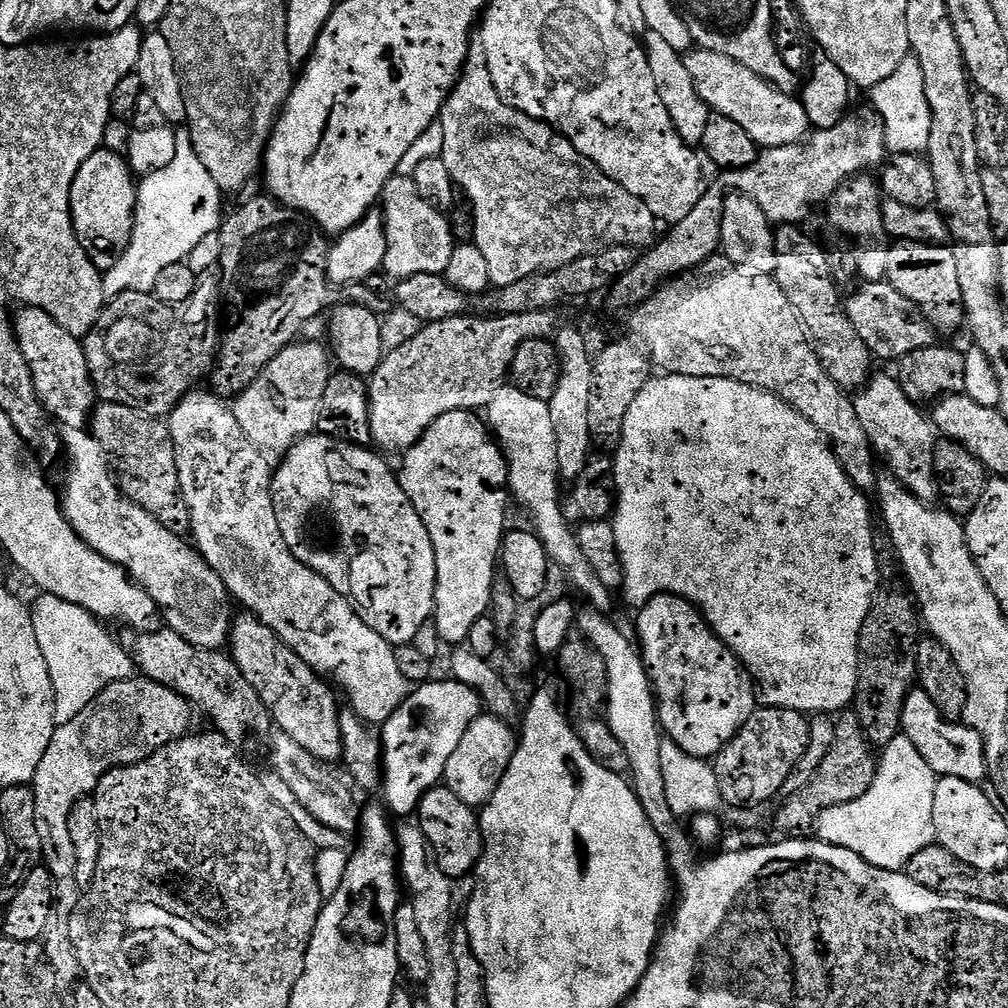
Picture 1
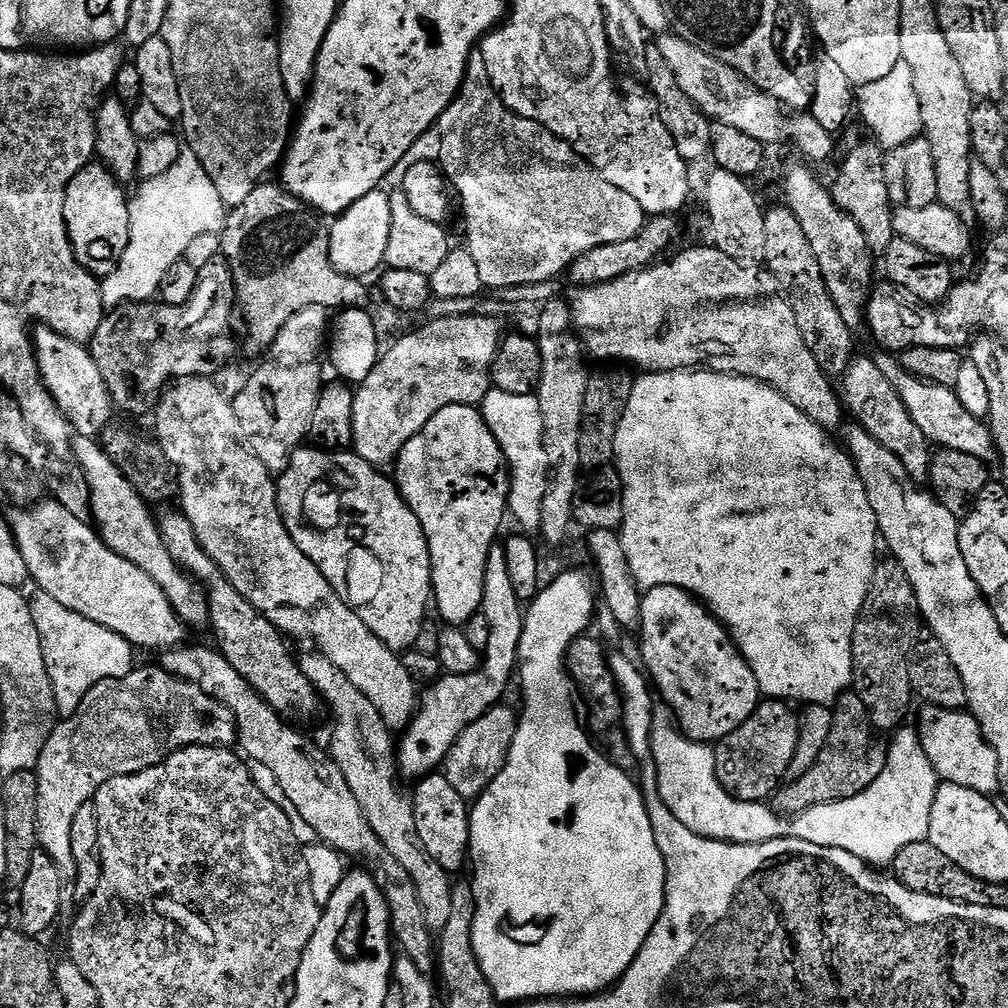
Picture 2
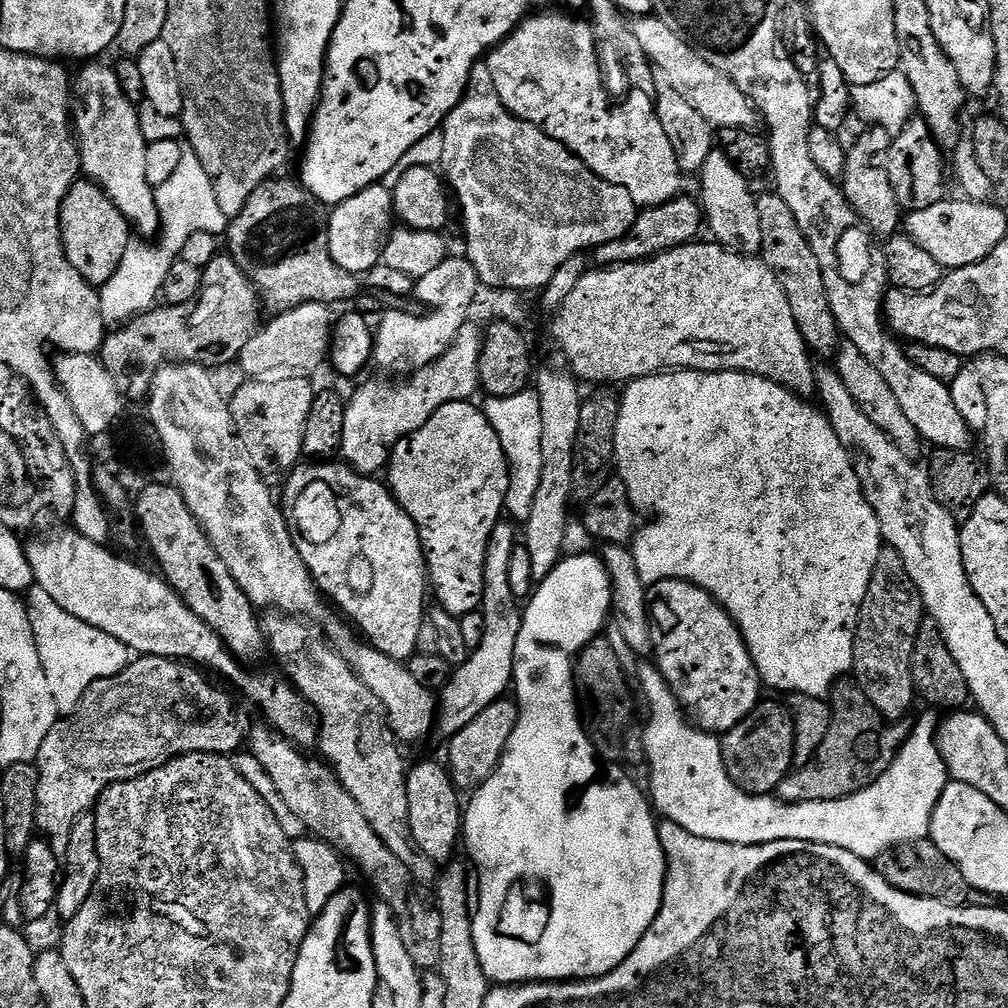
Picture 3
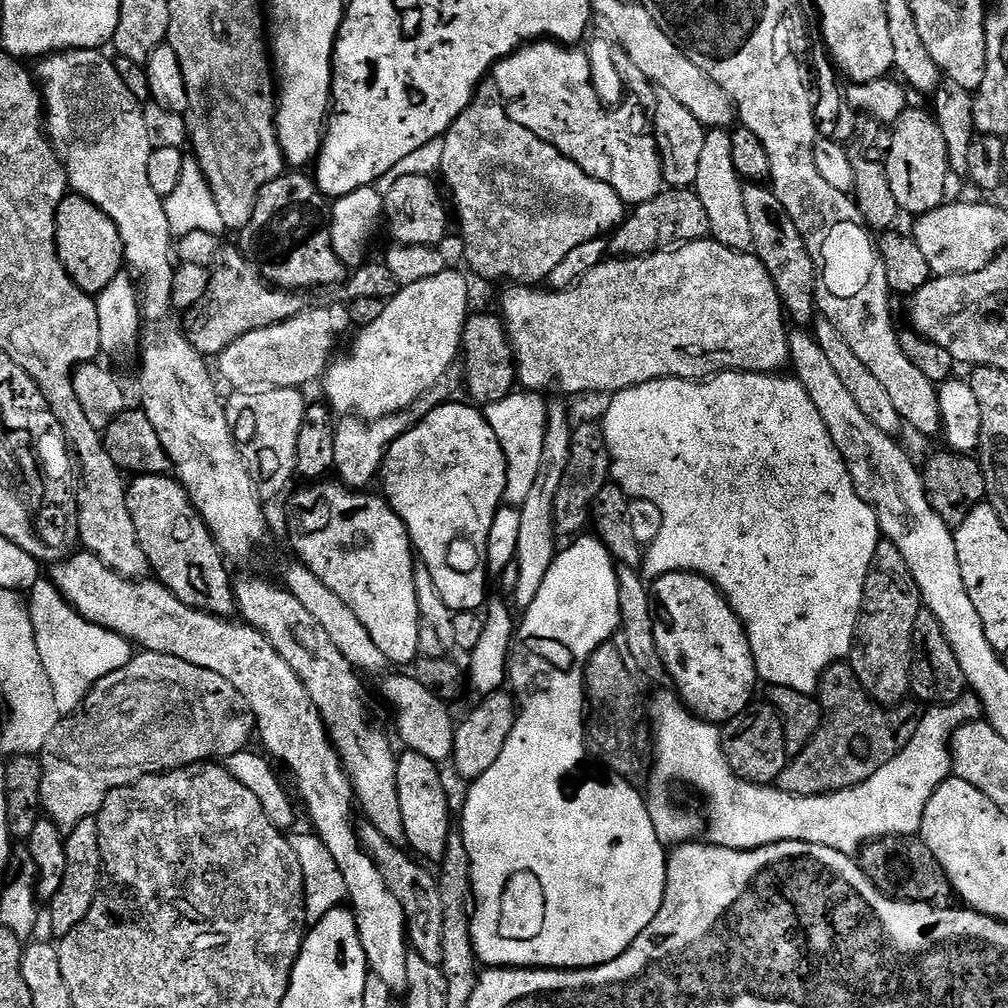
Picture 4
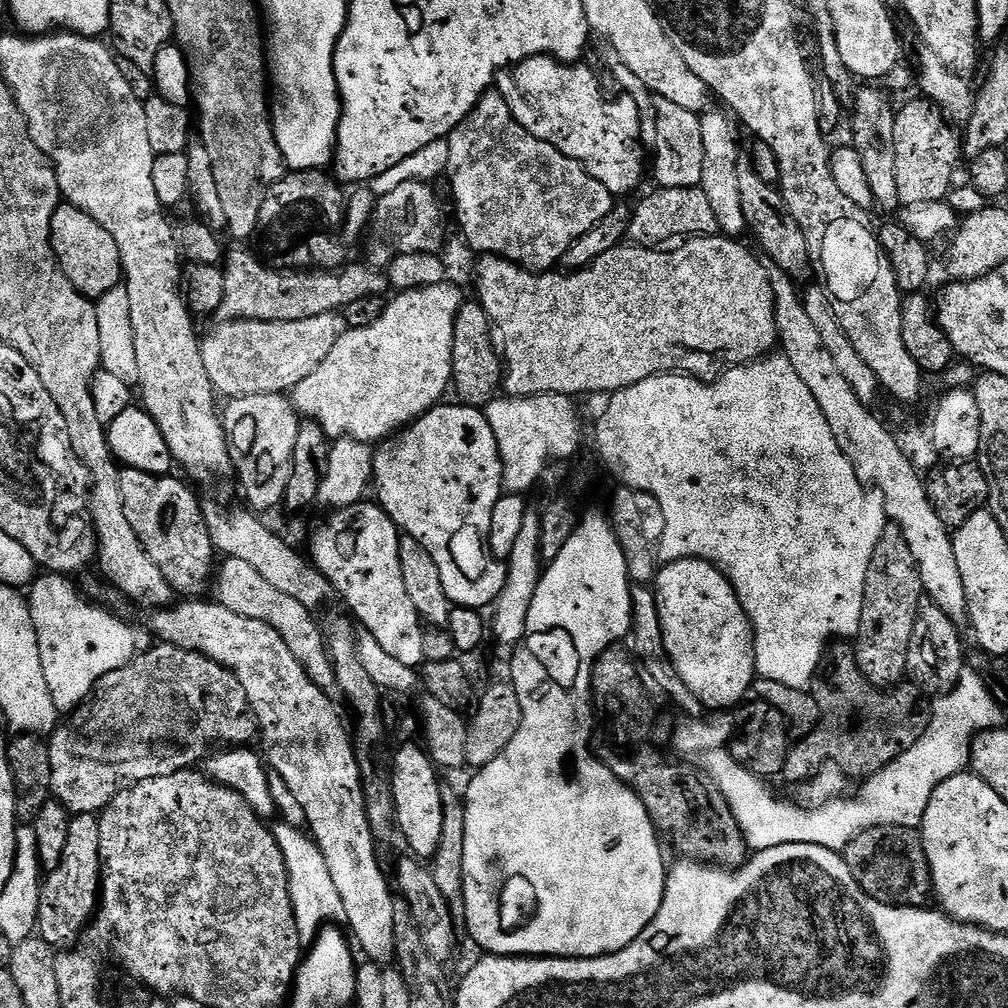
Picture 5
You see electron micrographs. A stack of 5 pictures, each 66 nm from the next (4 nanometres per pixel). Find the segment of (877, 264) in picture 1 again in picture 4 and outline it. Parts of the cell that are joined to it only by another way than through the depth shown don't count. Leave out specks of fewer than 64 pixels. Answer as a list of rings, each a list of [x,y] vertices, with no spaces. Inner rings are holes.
[[[873,118],[867,120],[856,132],[852,144],[847,145],[850,166],[854,166],[854,199],[860,210],[860,219],[869,229],[883,234],[897,227],[896,219],[902,216],[898,202],[894,200],[894,193],[890,190],[888,177],[888,151],[892,145],[892,130],[882,120]]]

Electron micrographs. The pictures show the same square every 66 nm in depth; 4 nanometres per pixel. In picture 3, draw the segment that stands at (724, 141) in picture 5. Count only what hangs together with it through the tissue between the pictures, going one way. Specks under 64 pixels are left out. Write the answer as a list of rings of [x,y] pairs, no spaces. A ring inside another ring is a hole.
[[[714,150],[706,158],[698,173],[700,179],[699,199],[706,217],[706,228],[712,231],[711,239],[729,252],[740,256],[756,256],[762,246],[762,226],[758,226],[758,208],[753,185],[726,158],[726,154]]]

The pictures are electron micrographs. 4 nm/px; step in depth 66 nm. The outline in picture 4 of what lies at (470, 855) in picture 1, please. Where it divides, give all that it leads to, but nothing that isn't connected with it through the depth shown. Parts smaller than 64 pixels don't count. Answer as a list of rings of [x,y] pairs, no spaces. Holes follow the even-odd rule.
[[[405,751],[396,762],[398,796],[402,802],[402,822],[406,826],[407,847],[425,861],[440,862],[448,849],[448,838],[454,832],[454,812],[452,816],[448,809],[448,792],[444,789],[444,780],[436,768],[439,768],[437,761],[417,752]]]

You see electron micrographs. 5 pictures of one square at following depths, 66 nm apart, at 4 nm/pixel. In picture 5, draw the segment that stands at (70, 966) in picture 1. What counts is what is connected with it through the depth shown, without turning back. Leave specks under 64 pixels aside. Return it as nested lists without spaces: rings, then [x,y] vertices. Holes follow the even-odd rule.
[[[157,643],[155,647],[150,649],[149,652],[141,651],[136,659],[131,664],[127,664],[122,670],[114,670],[108,676],[103,676],[100,683],[96,685],[90,699],[81,704],[75,712],[65,719],[68,720],[65,724],[63,721],[47,737],[46,743],[50,754],[50,770],[52,771],[50,792],[55,799],[59,800],[68,809],[69,813],[91,812],[99,814],[123,788],[130,788],[133,784],[142,782],[146,778],[158,778],[159,776],[169,776],[175,772],[183,772],[206,761],[217,750],[248,746],[257,739],[258,725],[256,716],[252,712],[252,703],[250,698],[246,698],[246,690],[242,690],[242,682],[238,682],[238,678],[230,669],[223,668],[218,662],[206,658],[201,652],[187,652],[173,644]]]

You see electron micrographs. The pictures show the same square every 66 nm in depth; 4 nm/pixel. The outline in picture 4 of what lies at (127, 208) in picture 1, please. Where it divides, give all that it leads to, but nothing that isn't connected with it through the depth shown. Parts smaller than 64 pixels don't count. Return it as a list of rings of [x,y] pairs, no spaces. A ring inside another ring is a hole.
[[[69,194],[58,206],[56,249],[66,274],[70,274],[75,284],[93,298],[106,290],[106,286],[110,286],[110,282],[121,276],[126,268],[124,243],[118,234],[118,226],[84,196]]]

